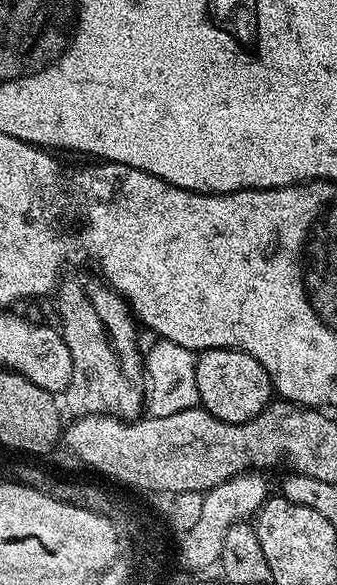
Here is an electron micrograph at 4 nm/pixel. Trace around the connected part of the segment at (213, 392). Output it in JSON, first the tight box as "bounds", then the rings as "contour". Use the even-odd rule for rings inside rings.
{"bounds":[196,350,272,424],"contour":[[[247,350],[201,351],[196,364],[196,388],[201,409],[232,424],[252,420],[272,401],[270,374]]]}

